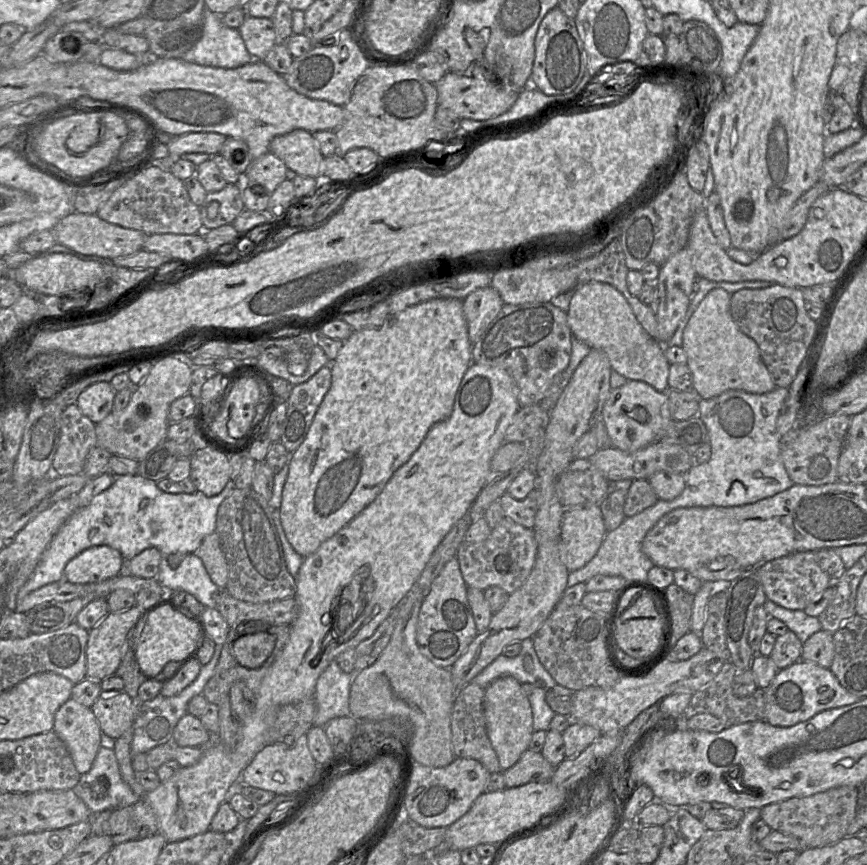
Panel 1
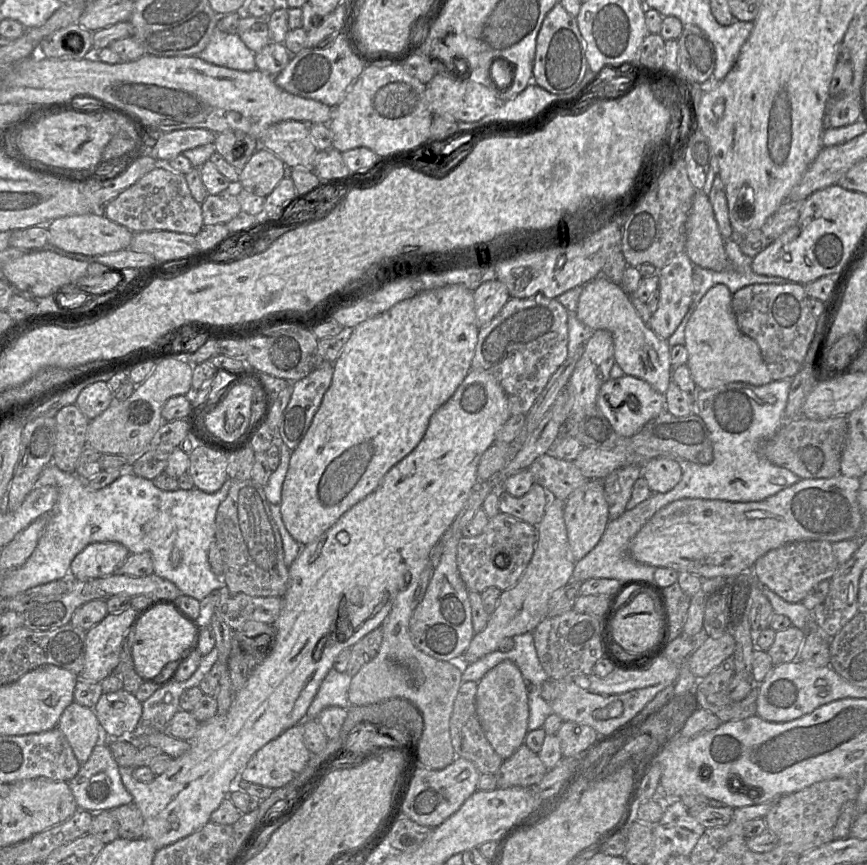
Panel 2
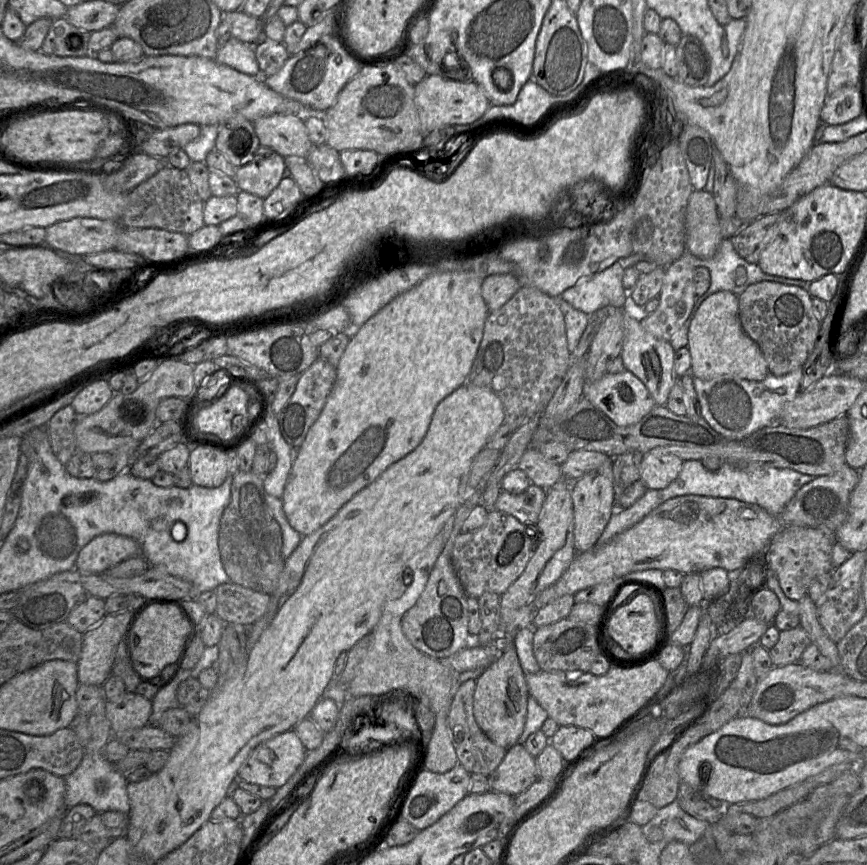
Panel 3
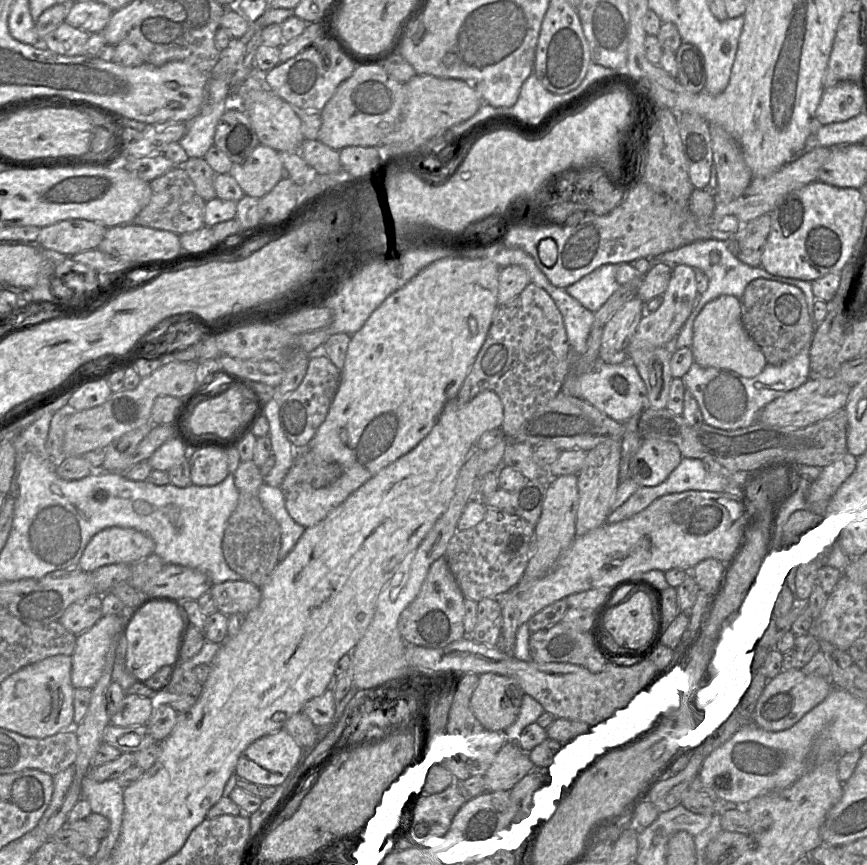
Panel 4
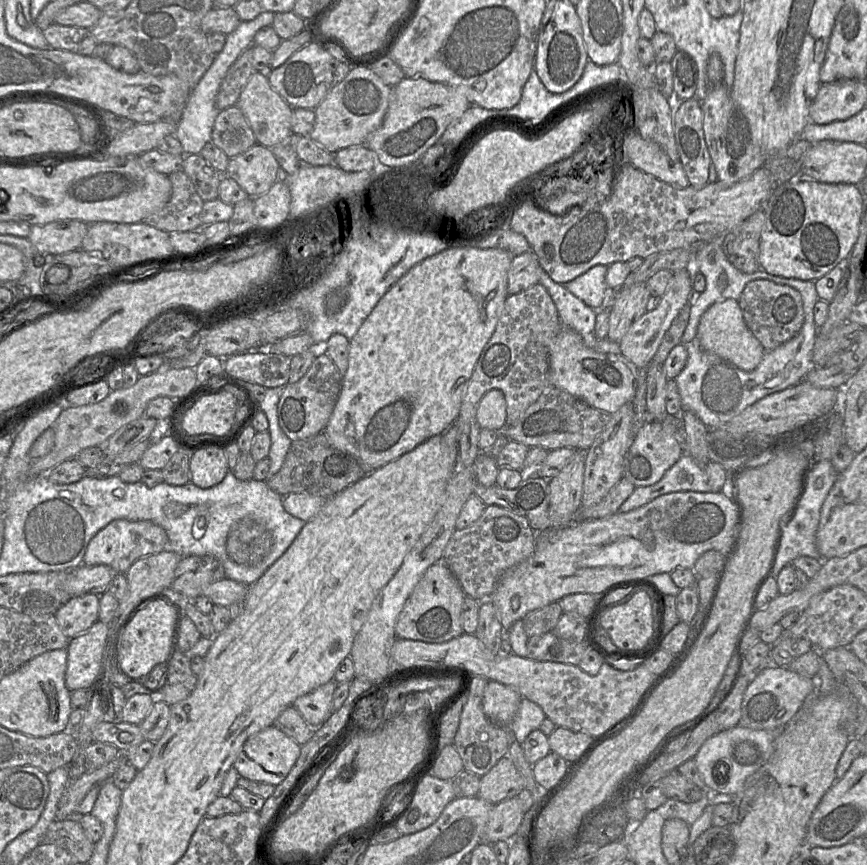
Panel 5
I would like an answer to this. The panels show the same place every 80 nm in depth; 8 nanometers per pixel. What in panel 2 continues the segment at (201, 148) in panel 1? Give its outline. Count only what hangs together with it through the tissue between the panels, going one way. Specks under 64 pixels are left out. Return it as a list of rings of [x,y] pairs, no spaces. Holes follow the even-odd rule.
[[[187,128],[162,132],[152,148],[152,155],[161,164],[167,164],[186,150],[214,143],[216,136],[216,133],[204,128]]]

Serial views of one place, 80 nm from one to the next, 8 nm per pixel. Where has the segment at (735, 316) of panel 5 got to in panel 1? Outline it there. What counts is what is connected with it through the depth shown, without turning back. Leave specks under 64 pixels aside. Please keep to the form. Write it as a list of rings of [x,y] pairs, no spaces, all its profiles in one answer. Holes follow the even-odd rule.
[[[721,288],[708,292],[683,331],[682,348],[692,375],[693,391],[699,399],[710,399],[727,390],[765,394],[776,388],[762,361],[756,342],[745,335],[730,313],[730,294]]]

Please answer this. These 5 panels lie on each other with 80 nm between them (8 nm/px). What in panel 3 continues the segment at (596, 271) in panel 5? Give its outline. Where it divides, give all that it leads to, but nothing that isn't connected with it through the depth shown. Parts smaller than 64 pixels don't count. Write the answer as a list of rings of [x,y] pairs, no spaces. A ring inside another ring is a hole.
[[[617,262],[592,276],[583,277],[561,293],[563,300],[575,309],[591,315],[605,306],[623,309],[628,306],[628,292],[622,284],[624,269]]]

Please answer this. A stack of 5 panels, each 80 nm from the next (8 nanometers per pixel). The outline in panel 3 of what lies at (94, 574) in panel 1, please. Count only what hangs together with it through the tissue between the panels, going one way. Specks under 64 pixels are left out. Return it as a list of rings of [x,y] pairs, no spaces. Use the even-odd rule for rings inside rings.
[[[103,534],[92,539],[80,550],[74,569],[81,574],[105,573],[123,560],[136,555],[141,555],[141,549],[133,538]]]

